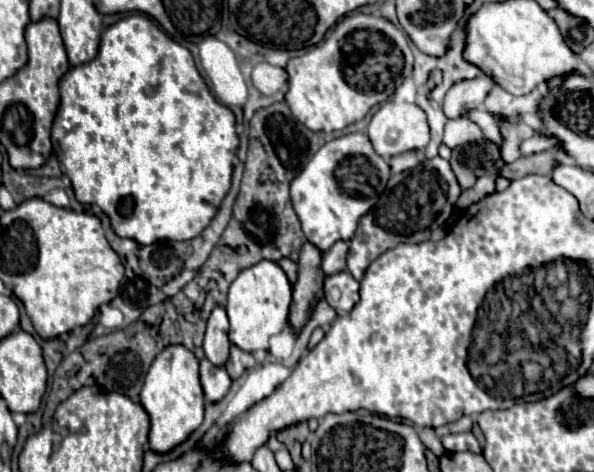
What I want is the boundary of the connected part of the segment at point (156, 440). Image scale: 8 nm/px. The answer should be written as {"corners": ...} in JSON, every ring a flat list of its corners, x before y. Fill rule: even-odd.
{"corners":[[169,346,145,376,145,384,141,390,141,406,149,414,151,432,149,432,149,448,159,454,171,452,175,446,183,444,203,422,205,396,199,384,199,362,185,346]]}

